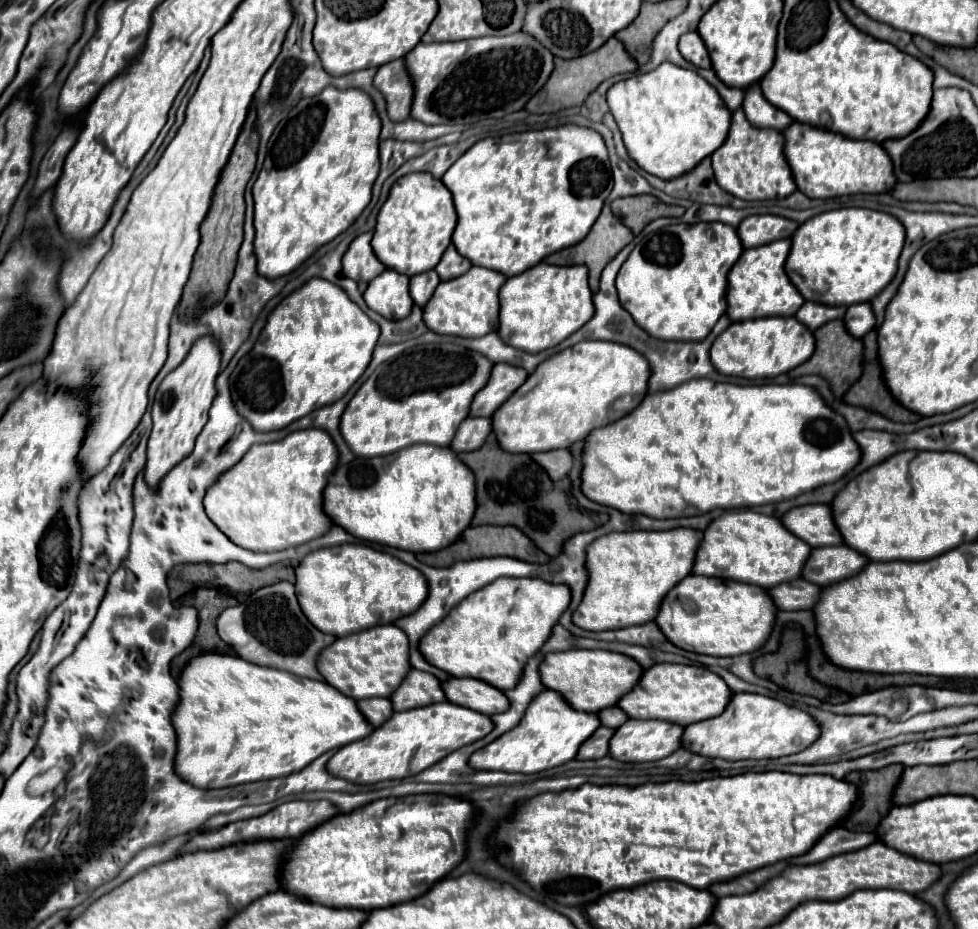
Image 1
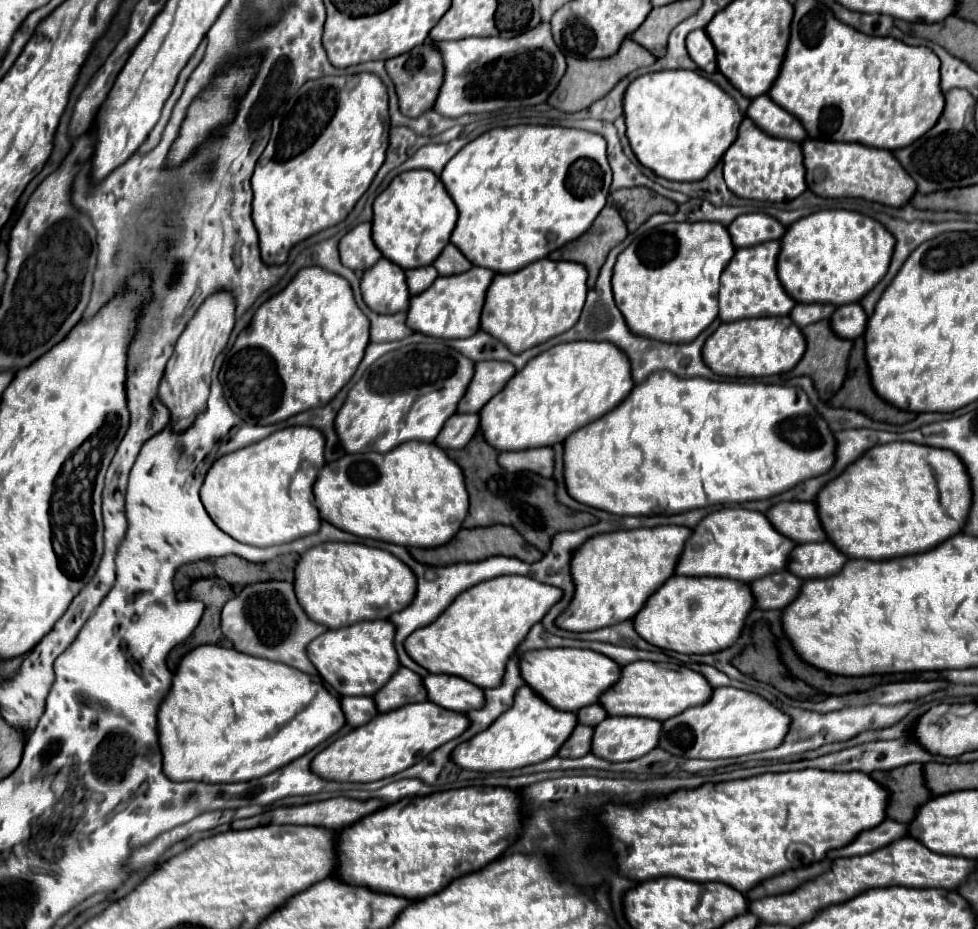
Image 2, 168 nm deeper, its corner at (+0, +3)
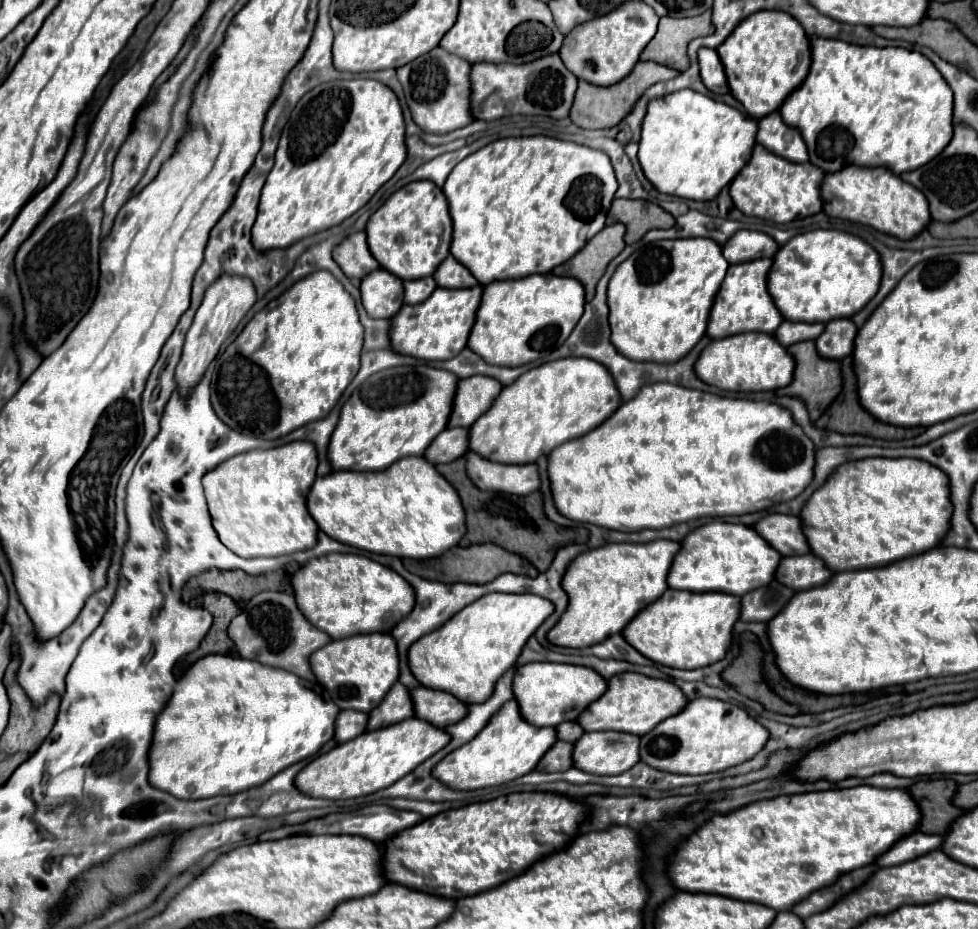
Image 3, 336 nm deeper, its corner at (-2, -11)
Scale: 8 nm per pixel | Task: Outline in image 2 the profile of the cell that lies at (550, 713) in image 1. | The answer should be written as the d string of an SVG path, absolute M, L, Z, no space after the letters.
M522 685L516 695L514 703L508 711L504 711L488 729L474 735L470 741L460 743L450 759L468 771L512 771L526 765L534 765L554 757L560 745L570 737L572 729L576 727L576 715L568 711L558 711L550 707L544 699L540 699L528 685Z

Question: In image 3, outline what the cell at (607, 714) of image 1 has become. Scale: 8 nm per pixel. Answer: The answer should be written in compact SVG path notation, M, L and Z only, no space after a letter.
M574 721L574 723L562 723L560 727L556 727L556 731L558 731L558 737L560 739L564 739L564 741L576 741L582 733L584 733L584 729Z

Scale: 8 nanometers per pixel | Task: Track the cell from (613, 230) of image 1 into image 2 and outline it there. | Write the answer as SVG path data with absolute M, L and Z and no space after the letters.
M604 207L600 217L596 217L596 221L592 223L592 229L588 229L588 233L564 245L562 249L550 253L550 259L582 263L588 269L588 289L592 289L608 251L616 247L620 241L624 241L626 235L626 223L622 221L618 209Z

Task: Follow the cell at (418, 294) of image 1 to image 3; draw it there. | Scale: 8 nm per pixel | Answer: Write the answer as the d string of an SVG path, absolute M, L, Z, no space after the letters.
M426 277L426 279L414 279L414 281L404 281L404 303L408 305L416 305L426 301L432 291L436 289L436 281L434 277Z

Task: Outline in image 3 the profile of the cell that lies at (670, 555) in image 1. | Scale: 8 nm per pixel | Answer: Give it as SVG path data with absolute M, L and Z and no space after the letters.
M660 539L640 545L608 543L578 555L562 579L562 587L570 597L568 609L550 629L548 641L560 647L582 649L602 643L608 635L620 633L644 607L668 589L666 577L678 551L680 543Z

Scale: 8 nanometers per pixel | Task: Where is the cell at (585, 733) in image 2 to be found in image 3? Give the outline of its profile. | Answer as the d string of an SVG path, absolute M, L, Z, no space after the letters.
M558 741L538 763L538 771L546 771L546 773L554 773L554 771L568 771L574 761L572 761L572 751L574 751L574 743L566 743L566 741Z

